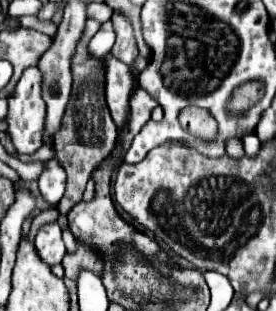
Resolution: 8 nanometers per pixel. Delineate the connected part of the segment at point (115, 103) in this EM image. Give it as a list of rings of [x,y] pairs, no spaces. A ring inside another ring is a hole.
[[[111,53],[105,55],[105,77],[107,77],[107,89],[105,89],[107,105],[115,125],[119,127],[123,125],[123,121],[127,121],[129,99],[139,87],[139,81],[137,75],[131,73],[129,65],[123,65]]]

